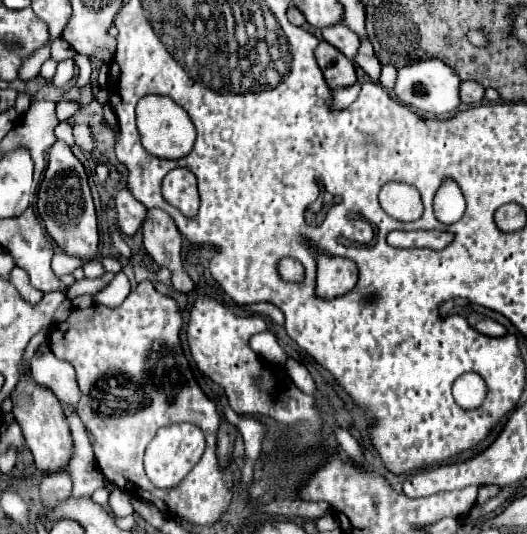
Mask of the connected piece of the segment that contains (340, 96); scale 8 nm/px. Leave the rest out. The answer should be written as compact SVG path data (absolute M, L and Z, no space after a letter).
M356 81L354 85L340 87L340 89L336 89L336 93L334 93L334 105L336 105L338 109L344 109L344 107L348 107L348 105L358 97L358 93L360 93L360 83L358 83L358 81Z

